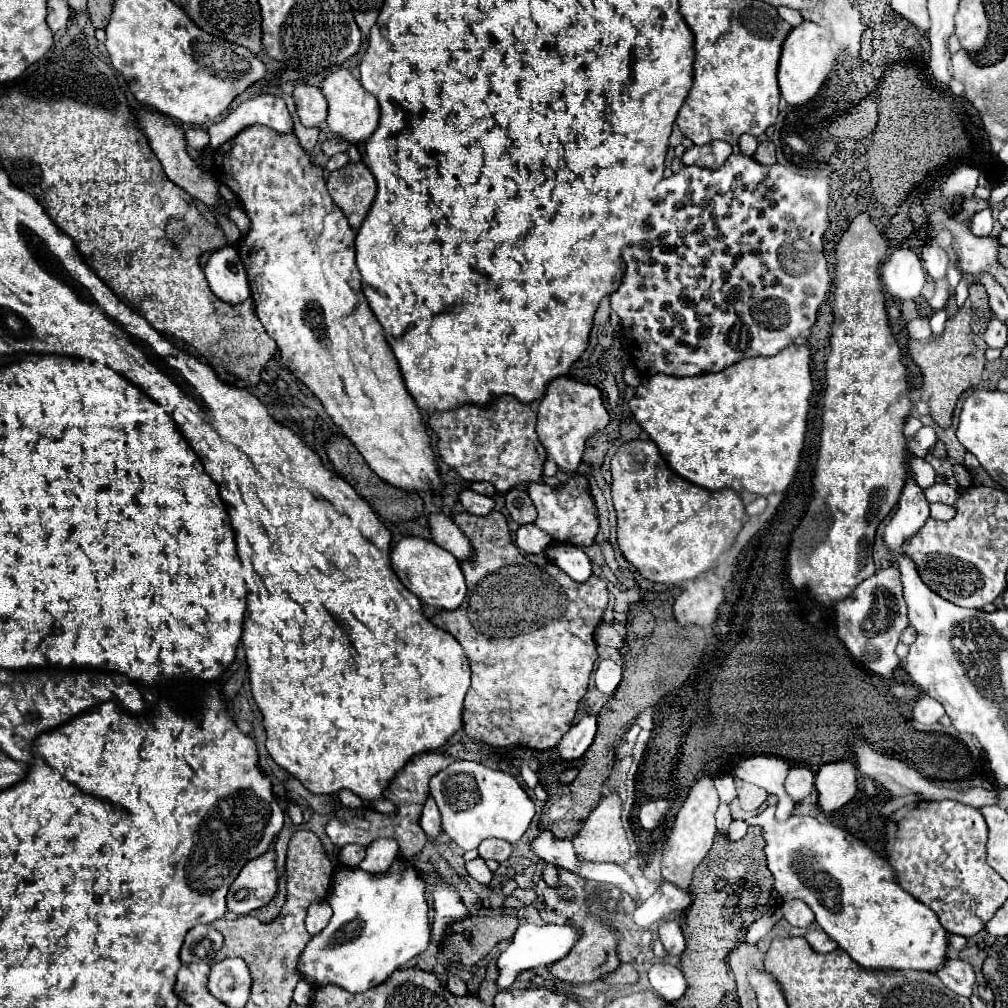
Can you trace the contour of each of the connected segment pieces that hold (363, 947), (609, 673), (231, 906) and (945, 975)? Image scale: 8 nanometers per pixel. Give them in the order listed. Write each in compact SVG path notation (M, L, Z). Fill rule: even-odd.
M395 858L391 868L383 874L371 874L361 868L347 868L337 866L331 878L331 890L327 896L327 902L333 906L333 916L329 926L313 936L305 948L305 952L299 958L299 972L305 982L321 986L321 984L337 984L345 990L357 994L365 992L381 982L387 980L387 976L401 968L407 960L413 956L425 952L429 948L431 930L427 920L427 900L425 900L425 882L421 880L419 872L409 860Z
M601 660L595 670L595 684L601 692L613 694L621 682L621 666L613 660Z
M275 852L247 862L227 894L227 910L233 914L249 914L275 898L277 892L277 870L275 870Z
M949 958L947 964L937 972L937 976L941 978L941 982L953 990L959 996L971 996L973 994L973 984L975 984L975 972L971 968L971 964L963 962L963 960L953 960Z

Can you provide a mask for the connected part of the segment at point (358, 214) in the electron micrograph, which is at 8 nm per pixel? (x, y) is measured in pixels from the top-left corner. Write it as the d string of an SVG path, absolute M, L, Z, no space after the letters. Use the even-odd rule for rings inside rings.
M349 162L347 166L329 174L327 190L333 202L345 214L351 228L359 230L377 194L377 182L369 168L363 162Z

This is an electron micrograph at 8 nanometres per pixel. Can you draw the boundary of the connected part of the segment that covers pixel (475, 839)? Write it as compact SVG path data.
M459 760L431 778L431 796L441 812L441 830L463 850L473 850L485 838L517 842L535 816L535 806L519 780L479 762Z

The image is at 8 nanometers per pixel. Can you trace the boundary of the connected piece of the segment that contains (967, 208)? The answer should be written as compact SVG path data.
M965 198L961 214L957 214L955 218L957 218L959 222L967 224L967 222L969 222L969 218L971 218L975 212L979 212L981 208L987 208L987 200L979 200L979 198Z

